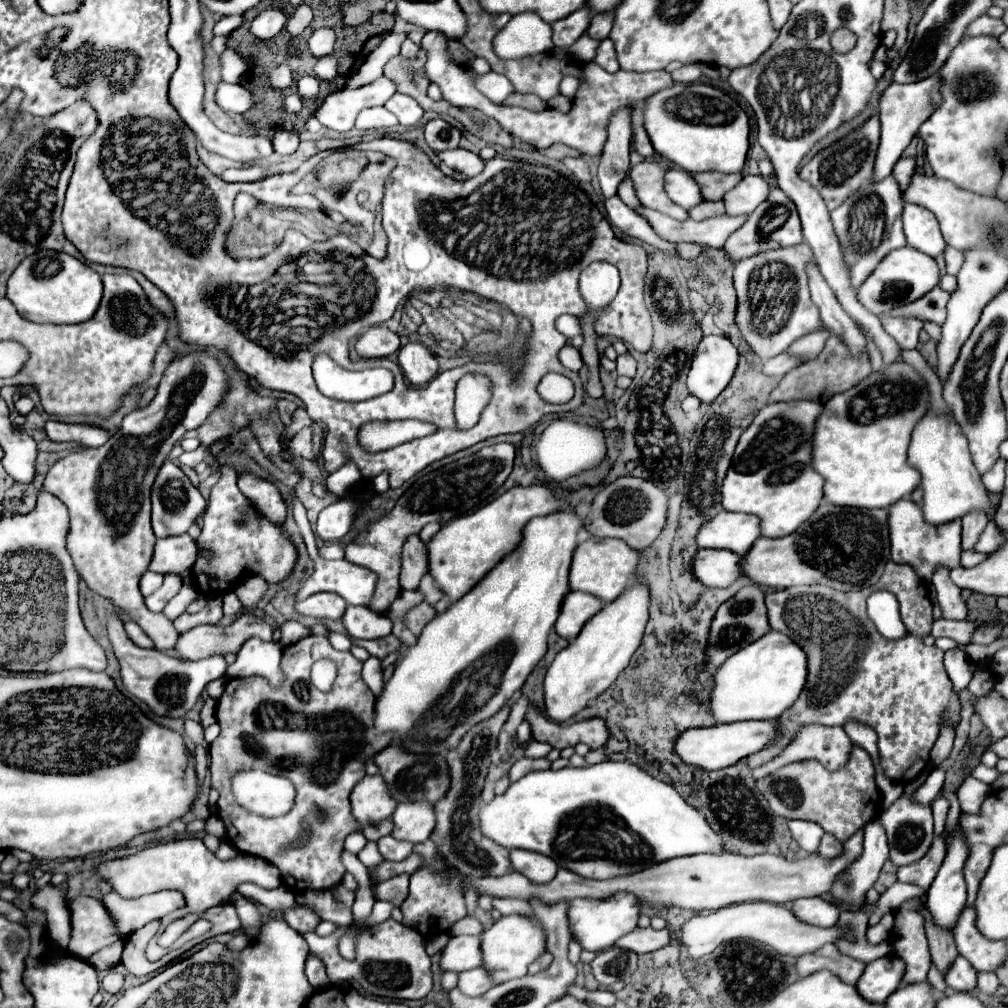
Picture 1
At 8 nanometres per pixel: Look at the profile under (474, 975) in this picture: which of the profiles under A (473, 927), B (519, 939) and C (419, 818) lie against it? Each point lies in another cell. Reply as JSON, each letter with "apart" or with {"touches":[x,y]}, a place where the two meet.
{"A":"apart","B":{"touches":[488,975]},"C":"apart"}

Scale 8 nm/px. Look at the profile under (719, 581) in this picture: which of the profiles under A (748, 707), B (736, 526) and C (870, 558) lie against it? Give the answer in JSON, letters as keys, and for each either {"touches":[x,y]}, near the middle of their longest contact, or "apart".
{"A":"apart","B":{"touches":[720,549]},"C":{"touches":[738,564]}}

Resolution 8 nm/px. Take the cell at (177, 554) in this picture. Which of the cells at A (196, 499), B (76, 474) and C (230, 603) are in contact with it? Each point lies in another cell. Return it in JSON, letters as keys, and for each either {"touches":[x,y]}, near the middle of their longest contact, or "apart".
{"A":{"touches":[171,535]},"B":{"touches":[152,553]},"C":"apart"}

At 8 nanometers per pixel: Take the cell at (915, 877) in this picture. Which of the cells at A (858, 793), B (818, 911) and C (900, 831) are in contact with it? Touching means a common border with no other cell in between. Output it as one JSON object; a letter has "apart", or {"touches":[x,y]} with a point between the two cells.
{"A":"apart","B":"apart","C":{"touches":[921,858]}}

